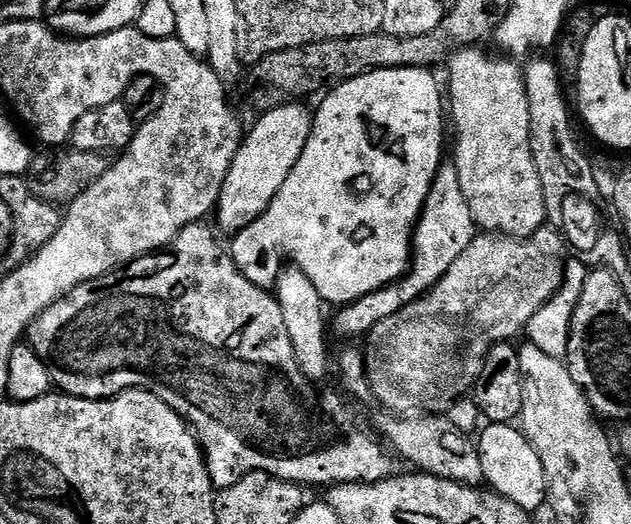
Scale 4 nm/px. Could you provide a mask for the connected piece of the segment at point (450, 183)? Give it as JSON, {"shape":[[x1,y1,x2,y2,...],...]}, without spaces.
{"shape":[[441,163,440,169,436,171,434,182,430,186,430,194,424,203,424,209,420,212,420,218,416,222,416,227,412,233,412,259,408,266,408,271,400,277,394,284,387,284,385,288,374,290,370,294,366,294,362,298,358,298,352,304,345,304,339,309,340,312,336,316,336,328,344,336,360,336,367,337,370,330,374,330,374,326,378,322,382,322,382,318,390,318,390,314,398,314,403,308,420,299,424,293,429,292,434,285,446,274,446,270,450,270,450,266,454,266,454,262,458,262,458,258,462,255,462,250,466,250,466,246,470,246,470,242,475,240,478,235,478,229,474,218,470,214,470,210,466,206,466,198,462,194,462,186,458,182,458,172,455,163]]}

